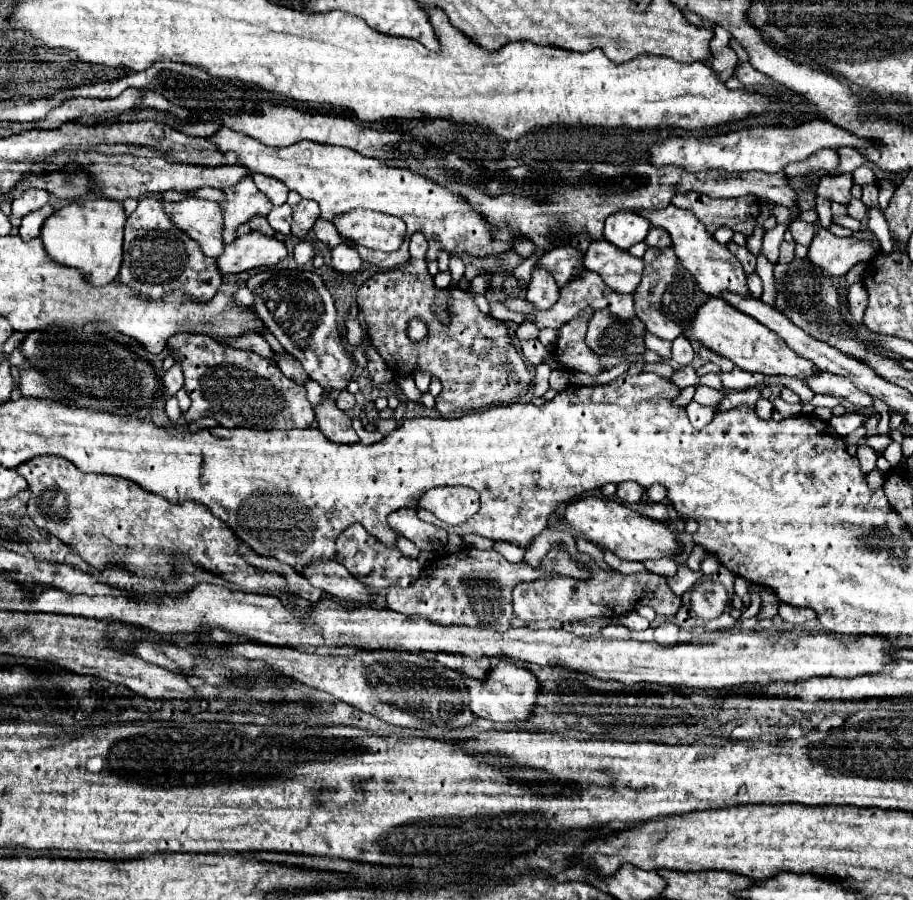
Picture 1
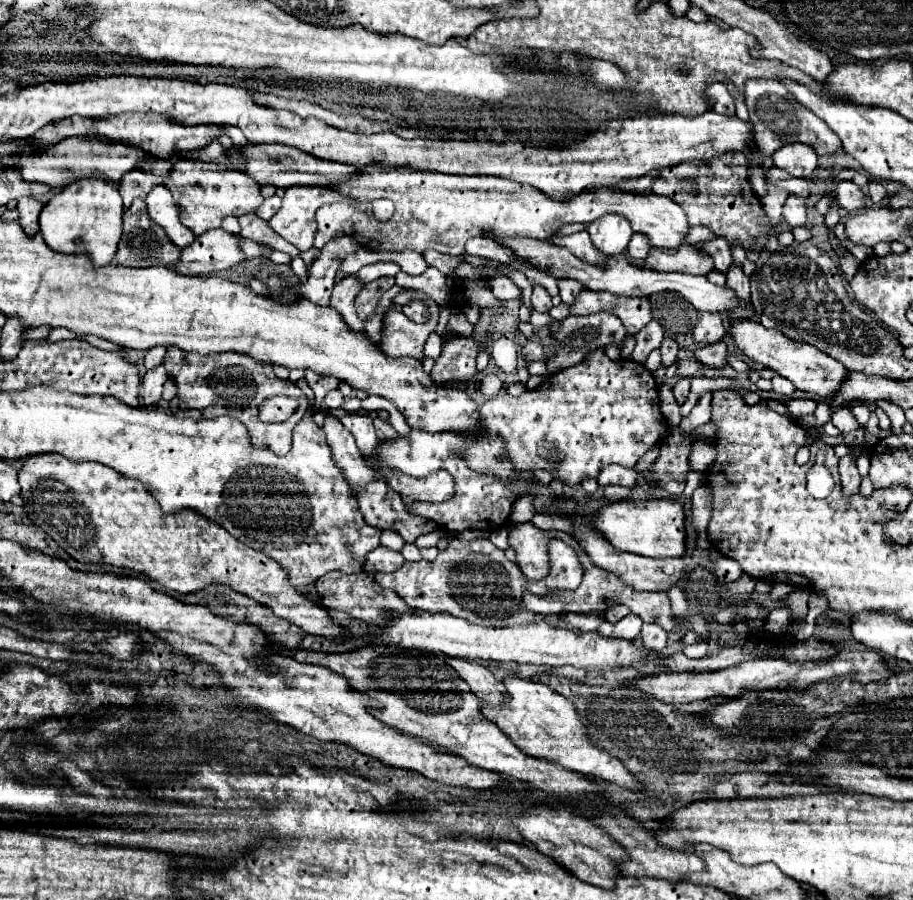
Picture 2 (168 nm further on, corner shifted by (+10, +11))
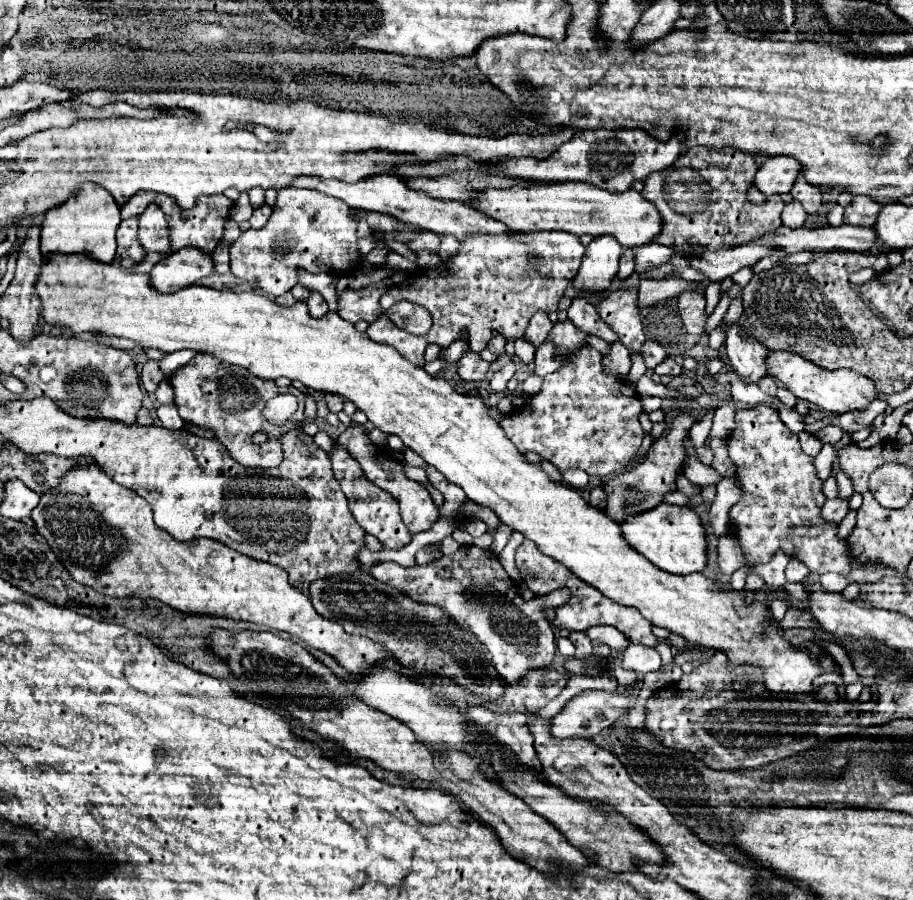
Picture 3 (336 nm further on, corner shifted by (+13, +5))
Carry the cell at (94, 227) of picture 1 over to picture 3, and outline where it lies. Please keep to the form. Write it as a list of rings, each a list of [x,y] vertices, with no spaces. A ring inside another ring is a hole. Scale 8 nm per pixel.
[[[86,182],[76,193],[74,193],[64,204],[58,204],[54,208],[50,208],[44,216],[44,222],[42,222],[42,236],[40,236],[40,250],[42,254],[88,254],[92,256],[94,260],[100,260],[100,262],[112,262],[114,260],[114,254],[116,254],[116,228],[120,224],[120,206],[112,200],[110,192],[104,190],[102,186],[98,184],[92,184],[92,182]]]

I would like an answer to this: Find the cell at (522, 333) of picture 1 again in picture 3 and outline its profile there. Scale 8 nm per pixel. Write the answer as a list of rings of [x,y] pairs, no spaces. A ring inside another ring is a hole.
[[[570,320],[556,322],[548,338],[536,348],[534,356],[534,374],[546,376],[568,364],[568,360],[586,346],[590,334],[578,330]]]

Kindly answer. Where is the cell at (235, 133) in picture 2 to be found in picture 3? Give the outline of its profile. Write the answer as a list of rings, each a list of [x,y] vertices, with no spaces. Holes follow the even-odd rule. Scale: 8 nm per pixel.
[[[242,192],[233,204],[229,218],[237,223],[248,221],[251,218],[253,211],[254,208],[250,204],[248,193]]]

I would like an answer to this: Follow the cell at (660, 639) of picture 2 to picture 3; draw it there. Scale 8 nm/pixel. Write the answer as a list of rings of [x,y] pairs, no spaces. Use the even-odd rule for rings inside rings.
[[[630,640],[628,648],[624,652],[624,668],[634,670],[638,674],[646,674],[646,672],[658,670],[660,664],[662,664],[662,660],[654,646],[646,646],[646,644]]]

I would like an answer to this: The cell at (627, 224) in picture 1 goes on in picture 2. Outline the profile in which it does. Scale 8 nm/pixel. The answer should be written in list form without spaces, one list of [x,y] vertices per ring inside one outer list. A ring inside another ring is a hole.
[[[607,214],[587,228],[593,246],[605,256],[617,256],[627,250],[627,244],[633,236],[631,224],[617,214]]]

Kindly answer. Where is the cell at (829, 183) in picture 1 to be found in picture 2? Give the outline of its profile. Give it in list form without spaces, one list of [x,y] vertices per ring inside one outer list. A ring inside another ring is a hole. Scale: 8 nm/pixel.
[[[839,182],[837,186],[837,202],[845,210],[857,210],[865,206],[865,192],[863,188],[855,186],[853,182]]]

